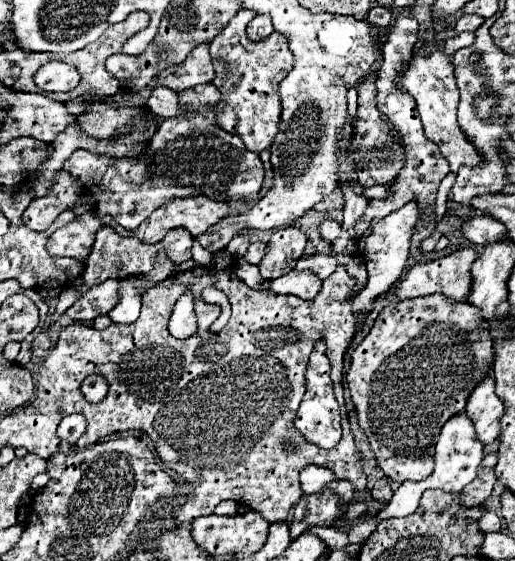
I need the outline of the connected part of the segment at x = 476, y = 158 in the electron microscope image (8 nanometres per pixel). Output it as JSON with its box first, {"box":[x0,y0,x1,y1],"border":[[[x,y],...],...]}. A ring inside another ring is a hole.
{"box":[398,34,484,174],"border":[[[458,34],[454,38],[444,40],[442,44],[428,44],[426,50],[420,50],[408,62],[404,76],[400,76],[400,80],[398,80],[398,88],[412,94],[416,100],[416,108],[420,112],[420,120],[422,120],[426,138],[430,142],[438,144],[442,156],[450,162],[450,168],[454,174],[460,170],[460,166],[476,166],[484,160],[480,156],[478,148],[474,148],[474,144],[470,144],[470,138],[458,126],[458,120],[456,120],[458,86],[454,80],[454,66],[450,62],[452,54],[460,48],[470,46],[470,42],[474,42],[474,38],[476,38],[474,34]],[[422,54],[428,54],[428,56],[422,56]]]}

